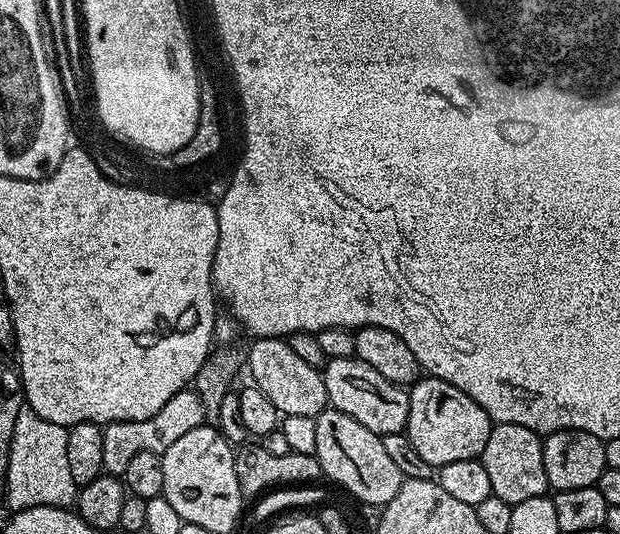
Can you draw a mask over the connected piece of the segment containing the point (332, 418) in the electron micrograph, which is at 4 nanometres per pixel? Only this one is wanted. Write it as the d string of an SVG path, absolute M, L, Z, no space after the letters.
M332 408L325 409L316 419L315 456L321 465L322 475L342 486L347 493L354 494L359 501L384 508L395 492L399 492L403 479L399 467L383 448L382 435L371 432L371 428L363 428L359 420L351 420L351 416Z

